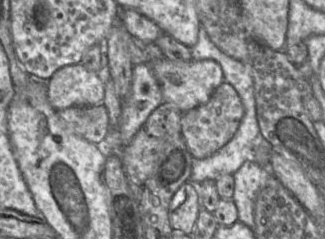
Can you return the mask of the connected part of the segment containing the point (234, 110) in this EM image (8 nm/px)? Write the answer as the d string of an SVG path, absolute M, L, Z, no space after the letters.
M225 81L214 91L207 103L183 113L181 134L192 157L207 158L227 144L236 133L243 116L241 98L234 87Z

